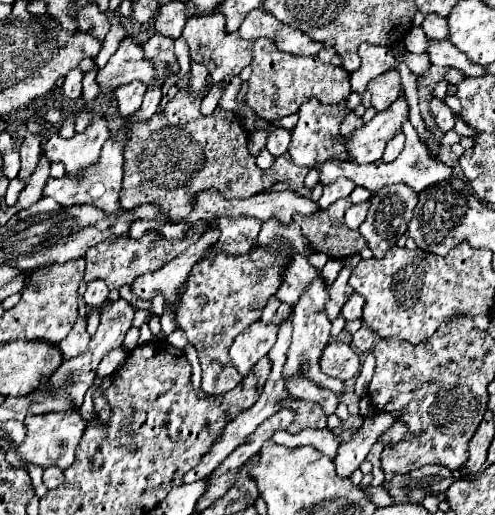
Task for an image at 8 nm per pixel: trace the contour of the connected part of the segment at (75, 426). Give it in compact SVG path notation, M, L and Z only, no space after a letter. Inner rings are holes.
M76 409L58 411L58 413L46 413L46 415L28 415L24 419L26 425L26 437L22 445L16 449L20 457L24 457L28 463L40 465L42 469L58 465L60 469L66 469L74 463L76 447L82 439L82 433L86 429L80 413Z

